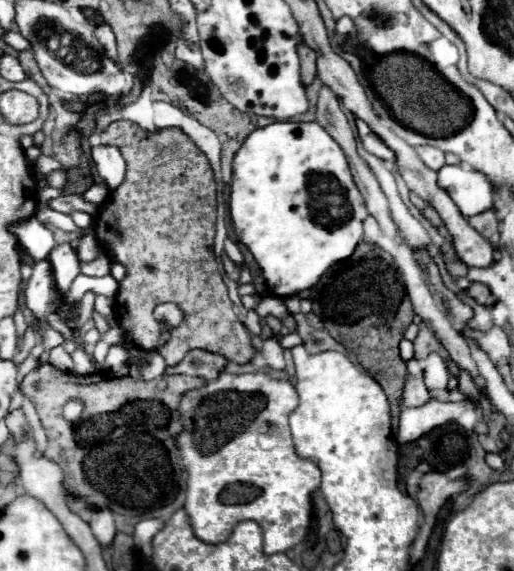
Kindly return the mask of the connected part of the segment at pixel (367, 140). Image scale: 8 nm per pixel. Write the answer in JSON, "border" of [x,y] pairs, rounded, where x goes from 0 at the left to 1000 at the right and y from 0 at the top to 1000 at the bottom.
{"border":[[[691,210],[691,217],[695,217],[695,228],[698,228],[702,252],[706,252],[706,259],[714,266],[722,266],[722,270],[730,270],[730,273],[737,273],[745,280],[761,280],[761,284],[768,280],[768,270],[718,228],[718,221],[706,210]]]}

